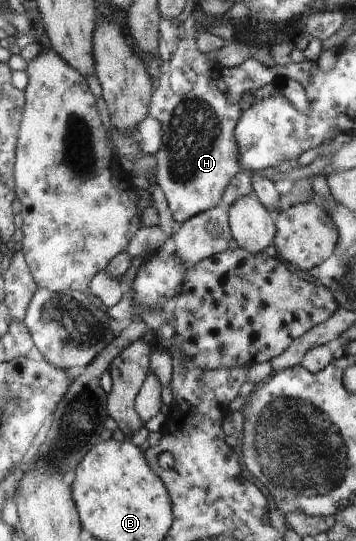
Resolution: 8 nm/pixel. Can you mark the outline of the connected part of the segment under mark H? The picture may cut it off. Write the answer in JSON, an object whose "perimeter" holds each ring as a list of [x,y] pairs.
{"perimeter":[[[185,26],[184,28],[185,31],[183,31],[183,39],[181,39],[177,51],[173,57],[171,57],[171,61],[169,61],[169,65],[167,65],[167,71],[161,74],[159,80],[155,84],[152,98],[150,99],[150,106],[148,107],[148,115],[153,119],[159,120],[159,123],[162,125],[163,145],[156,153],[157,175],[154,175],[153,181],[159,184],[159,187],[163,190],[163,193],[167,199],[168,207],[171,210],[171,215],[173,215],[175,221],[177,221],[177,224],[182,224],[189,218],[195,217],[196,215],[199,215],[212,207],[221,205],[222,195],[227,187],[227,184],[231,181],[231,178],[235,174],[238,174],[238,171],[241,170],[238,162],[238,149],[235,141],[234,129],[243,111],[240,108],[239,103],[231,103],[230,100],[227,99],[225,93],[221,92],[221,90],[217,87],[216,81],[219,78],[219,72],[215,69],[215,66],[219,66],[219,63],[214,63],[213,60],[209,59],[207,54],[204,54],[198,50],[198,45],[196,44],[195,38],[195,28],[190,28],[189,26]]]}

